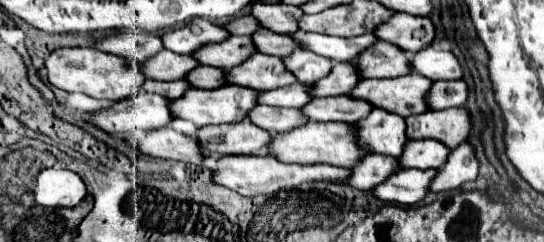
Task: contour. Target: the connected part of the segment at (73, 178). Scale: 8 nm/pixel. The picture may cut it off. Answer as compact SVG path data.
M45 168L37 176L33 194L39 206L77 206L87 190L77 172L67 168Z

